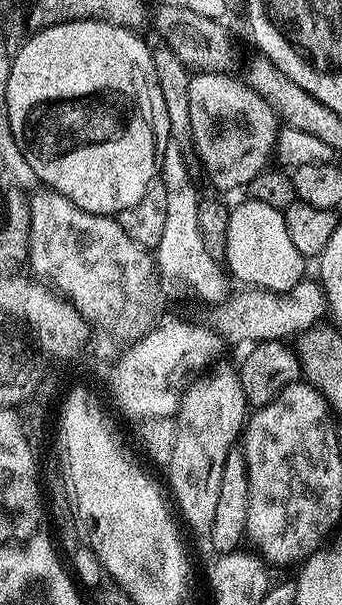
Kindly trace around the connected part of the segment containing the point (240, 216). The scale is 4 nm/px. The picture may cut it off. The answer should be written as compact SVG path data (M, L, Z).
M250 197L244 200L244 203L230 208L226 270L243 282L240 284L264 291L288 291L293 289L293 285L304 282L305 256L297 253L294 248L293 241L289 238L289 229L285 229L283 212L261 205Z

